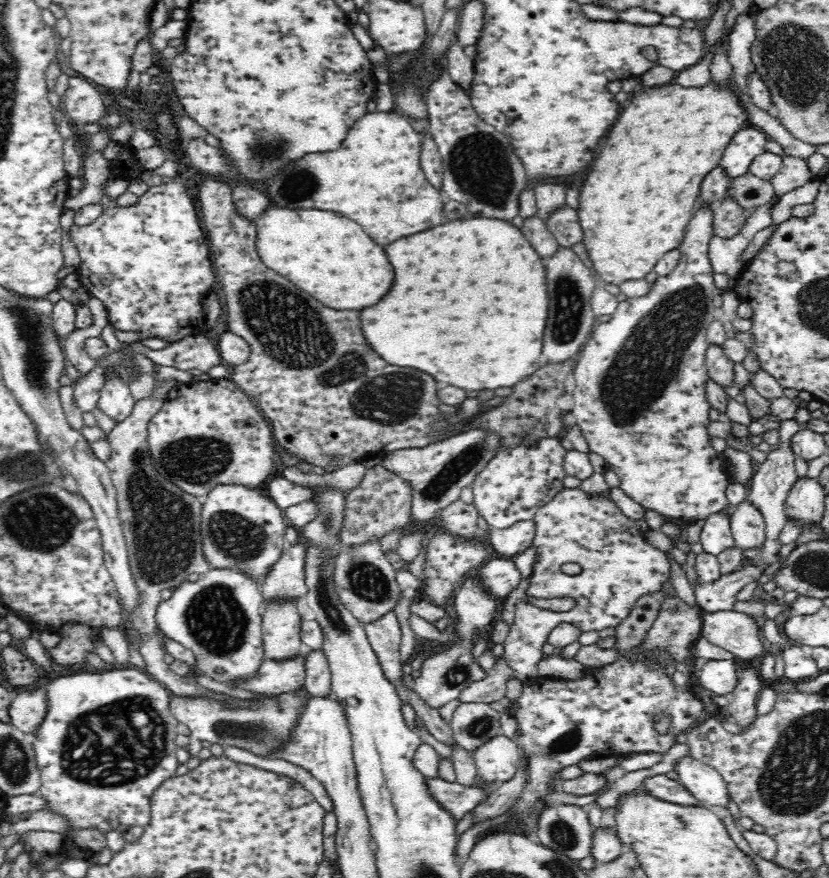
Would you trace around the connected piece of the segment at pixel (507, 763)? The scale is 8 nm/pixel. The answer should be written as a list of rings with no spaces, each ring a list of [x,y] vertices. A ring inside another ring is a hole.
[[[503,734],[488,739],[473,751],[478,777],[498,784],[508,782],[518,768],[520,755],[513,739]]]

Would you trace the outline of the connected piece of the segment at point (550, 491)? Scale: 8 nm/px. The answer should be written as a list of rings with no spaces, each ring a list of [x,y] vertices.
[[[544,438],[530,447],[501,447],[470,484],[473,490],[473,505],[478,509],[480,516],[496,529],[508,528],[519,520],[533,519],[536,511],[563,489],[562,479],[567,476],[563,468],[566,451],[557,438]]]

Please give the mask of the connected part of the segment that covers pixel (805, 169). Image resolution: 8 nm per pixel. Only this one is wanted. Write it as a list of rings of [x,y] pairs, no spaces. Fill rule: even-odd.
[[[781,156],[781,167],[771,178],[774,191],[778,197],[790,193],[812,180],[808,161],[800,156]]]

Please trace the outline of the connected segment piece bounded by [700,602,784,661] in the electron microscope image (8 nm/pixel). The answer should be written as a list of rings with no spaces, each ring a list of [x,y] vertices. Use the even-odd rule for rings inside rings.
[[[768,602],[764,605],[762,619],[756,619],[749,615],[731,609],[717,610],[716,612],[701,613],[700,636],[703,636],[714,646],[719,646],[737,657],[737,660],[759,661],[768,652],[768,646],[762,637],[762,623],[773,620],[784,609],[776,602]]]

